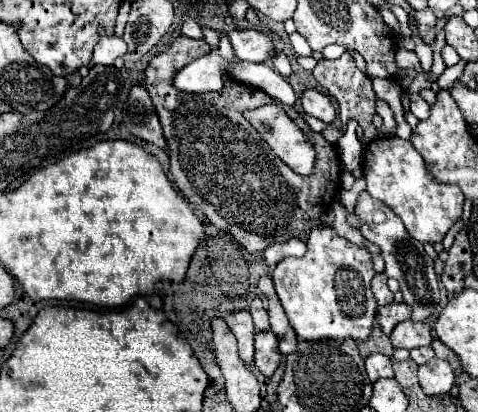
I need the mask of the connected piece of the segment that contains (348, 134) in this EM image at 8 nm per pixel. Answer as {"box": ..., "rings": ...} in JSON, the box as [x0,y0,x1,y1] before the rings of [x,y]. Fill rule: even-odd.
{"box":[337,120,363,172],"rings":[[[349,120],[347,128],[343,130],[343,136],[337,142],[337,146],[341,148],[341,162],[351,172],[361,168],[363,164],[363,144],[357,140],[355,128],[357,128],[357,122]]]}

